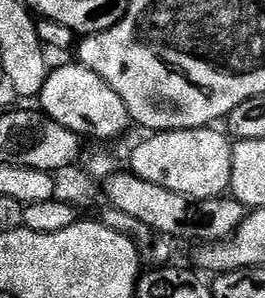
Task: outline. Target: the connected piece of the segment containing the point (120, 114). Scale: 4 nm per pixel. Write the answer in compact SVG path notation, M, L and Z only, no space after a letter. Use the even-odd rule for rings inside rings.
M79 62L53 67L46 78L46 86L42 86L38 103L44 115L81 138L116 140L132 124L126 102L122 102L107 82L94 74L94 70Z

